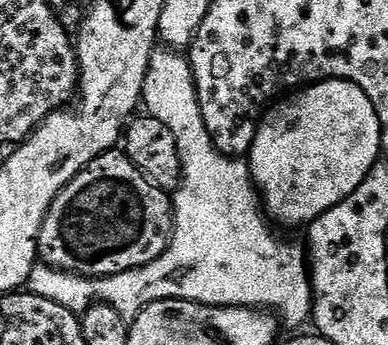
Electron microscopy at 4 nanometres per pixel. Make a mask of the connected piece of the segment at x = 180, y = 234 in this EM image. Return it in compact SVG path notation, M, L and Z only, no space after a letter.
M177 49L154 50L147 77L143 107L152 118L163 121L179 145L181 158L181 185L172 192L173 237L169 247L145 267L134 271L106 275L104 277L86 277L62 271L56 267L38 265L33 268L27 284L28 290L39 297L47 297L63 305L74 313L83 313L94 302L110 303L127 321L136 319L142 309L155 301L164 299L186 299L212 307L252 307L268 309L279 316L282 324L290 323L297 327L300 323L309 323L313 313L313 280L309 277L309 260L304 246L292 243L289 239L280 239L273 235L270 220L263 210L260 195L249 172L248 162L244 158L225 155L213 143L203 121L201 105L195 90L197 82L193 79L193 66L188 58Z

